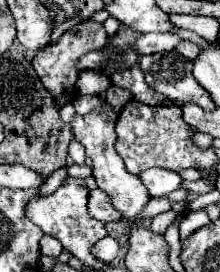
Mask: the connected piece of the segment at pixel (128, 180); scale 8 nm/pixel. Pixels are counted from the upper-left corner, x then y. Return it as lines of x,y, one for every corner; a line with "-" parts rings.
106,103
104,105
104,113
88,113
82,117
74,117
72,121
72,131
74,137
86,147
86,155
92,159
92,167
94,167
94,179
98,183
98,187
110,195
114,207
122,213
122,217
130,223
136,223
138,213
142,211
142,207
148,203
150,195
144,187
144,183
140,181
138,175
132,175
126,171
124,161
118,157
114,143
116,143
116,133
114,133
114,125
116,125
118,113

